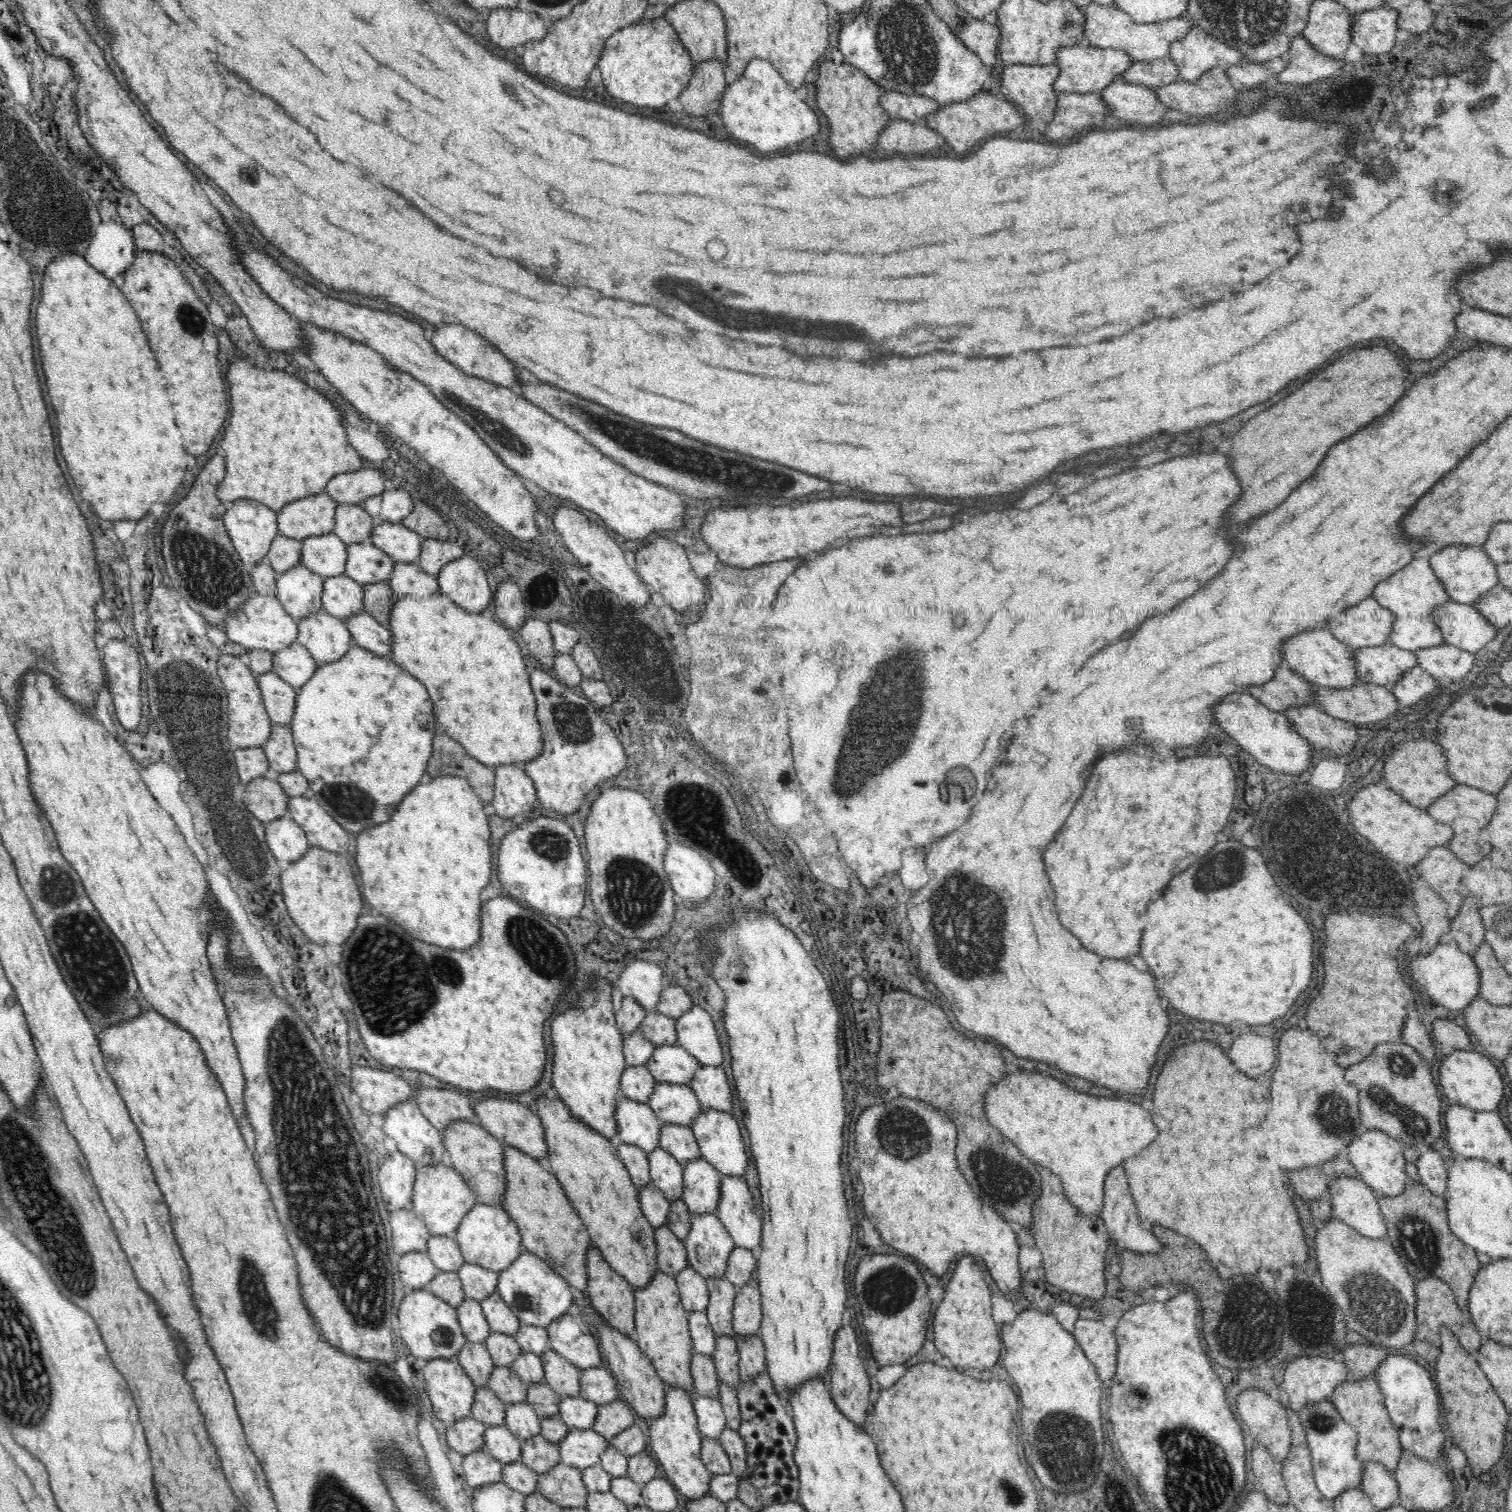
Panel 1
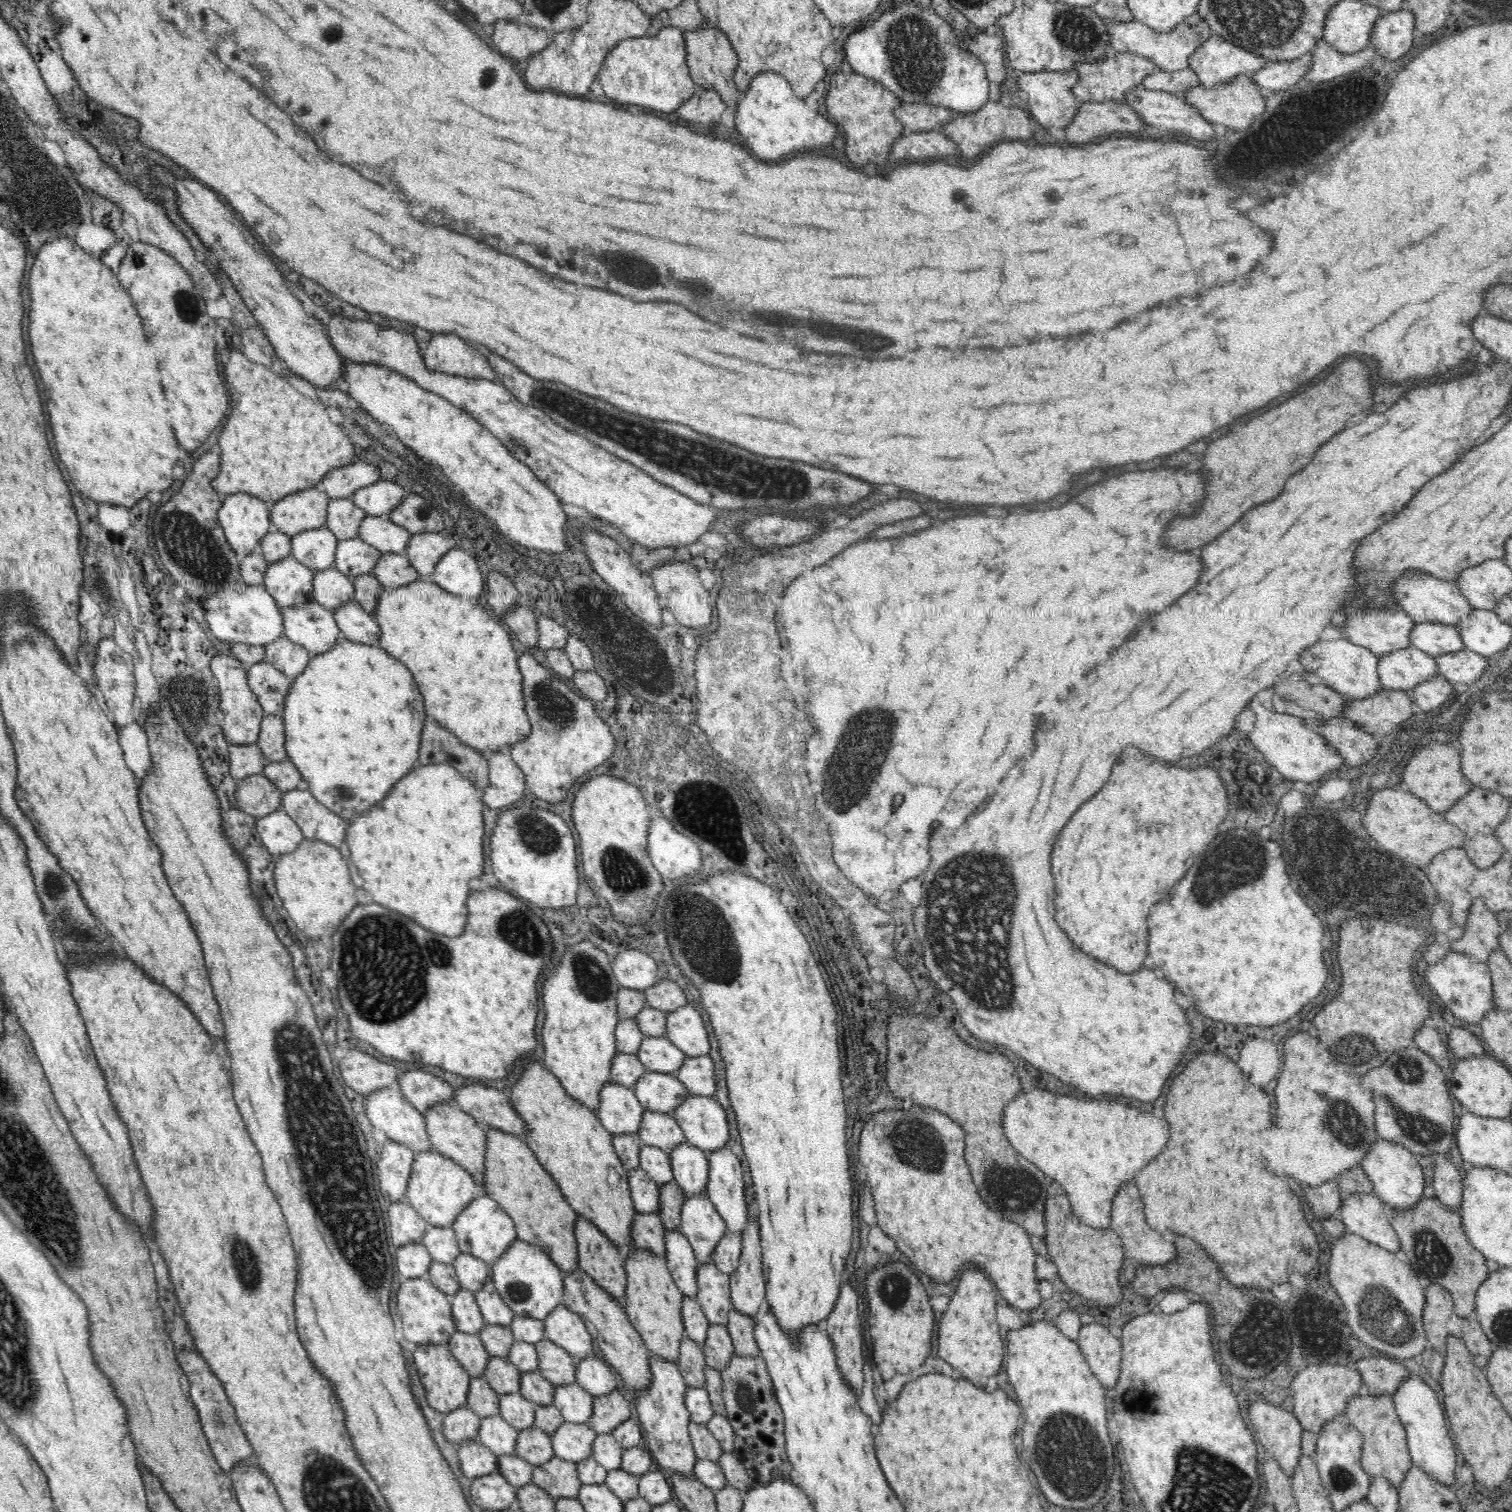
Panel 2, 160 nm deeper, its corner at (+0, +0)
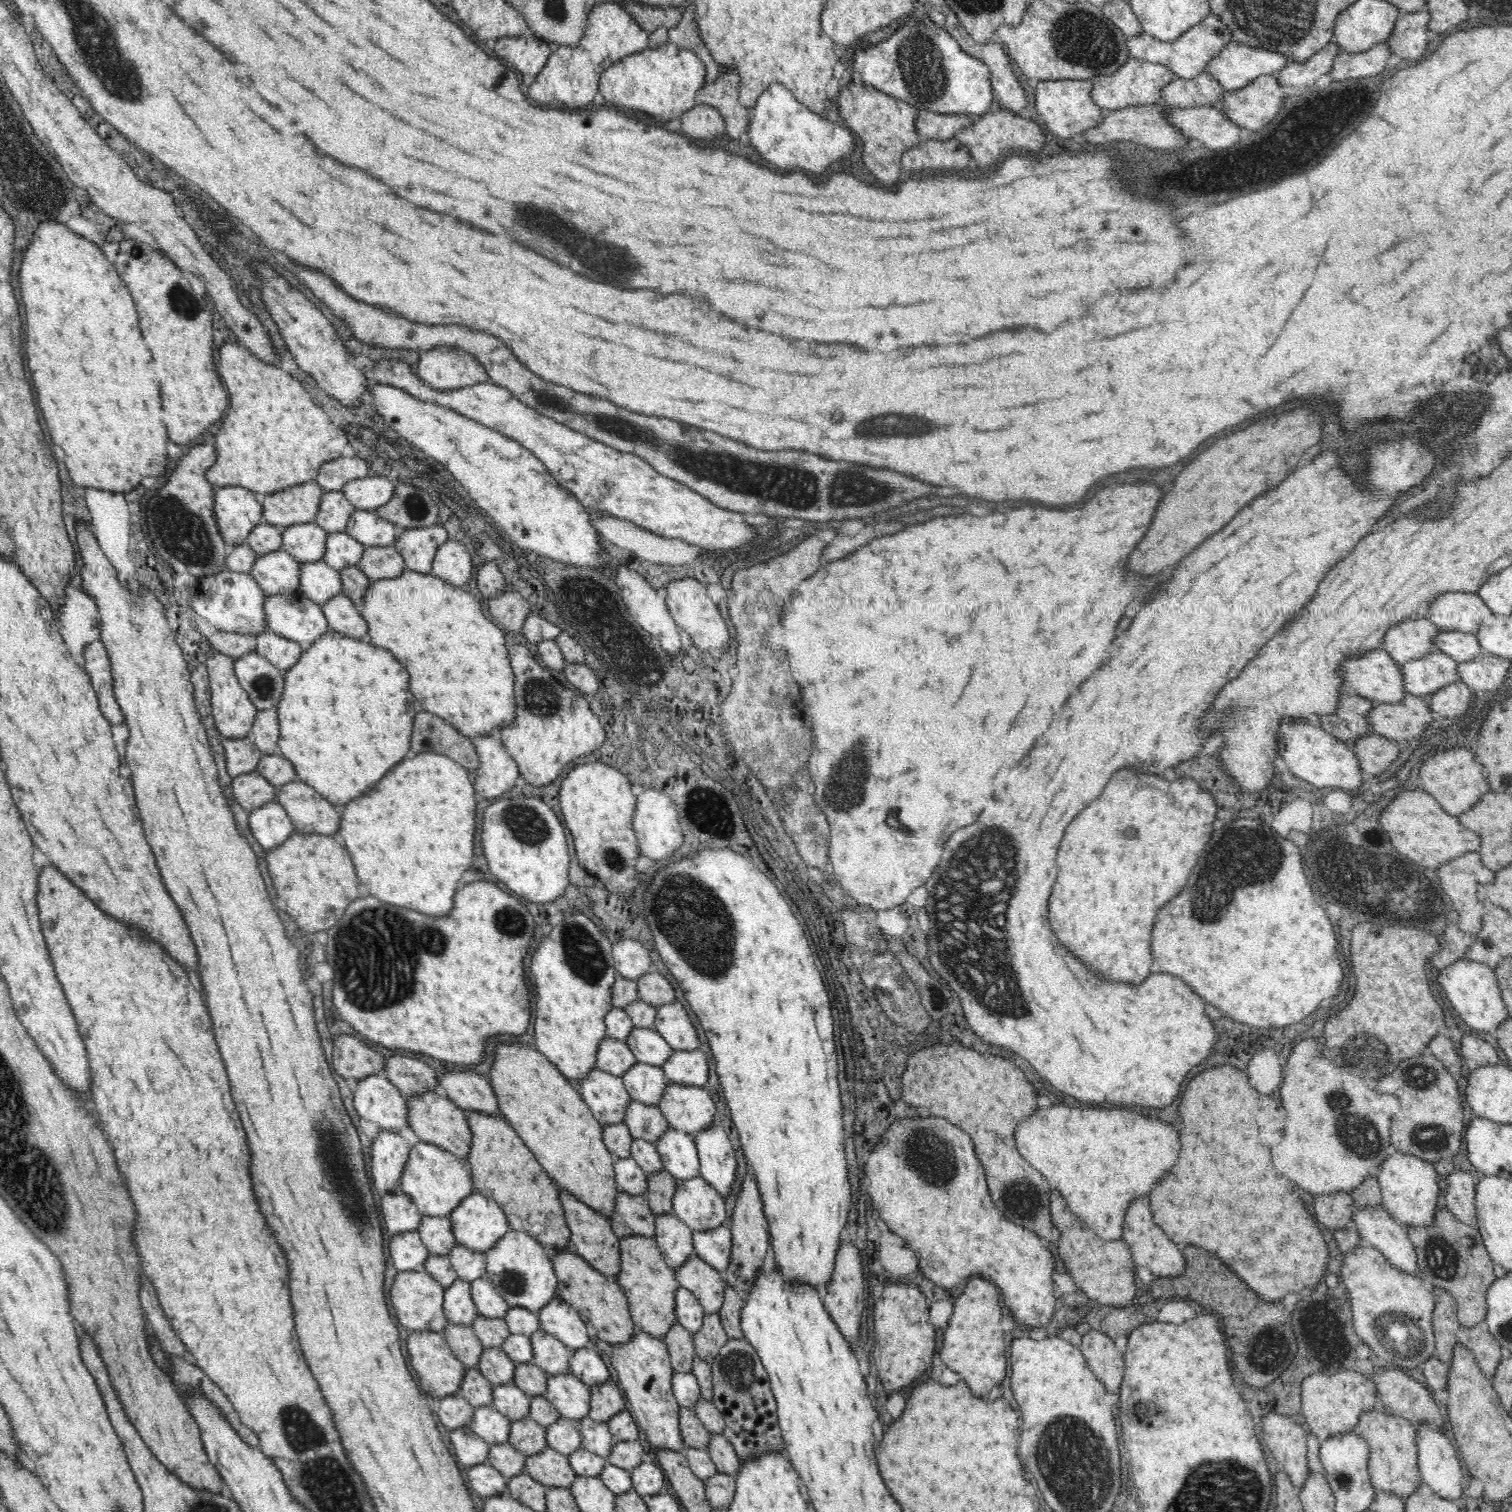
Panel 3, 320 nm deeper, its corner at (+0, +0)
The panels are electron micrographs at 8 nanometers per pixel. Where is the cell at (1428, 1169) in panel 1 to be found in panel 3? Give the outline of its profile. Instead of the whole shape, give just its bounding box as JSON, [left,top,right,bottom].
[1443,1169,1479,1228]

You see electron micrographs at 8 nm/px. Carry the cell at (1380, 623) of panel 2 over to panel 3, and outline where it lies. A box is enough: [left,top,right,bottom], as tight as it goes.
[1382,618,1442,665]

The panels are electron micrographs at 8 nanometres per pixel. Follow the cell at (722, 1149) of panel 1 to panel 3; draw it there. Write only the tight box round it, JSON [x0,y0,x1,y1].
[656,1081,716,1136]

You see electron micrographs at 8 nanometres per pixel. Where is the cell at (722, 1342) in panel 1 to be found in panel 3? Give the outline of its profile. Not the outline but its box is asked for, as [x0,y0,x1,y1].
[692,1312,729,1362]

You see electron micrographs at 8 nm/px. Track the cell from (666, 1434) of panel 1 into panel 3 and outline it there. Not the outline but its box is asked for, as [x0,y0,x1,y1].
[608,1329,686,1452]

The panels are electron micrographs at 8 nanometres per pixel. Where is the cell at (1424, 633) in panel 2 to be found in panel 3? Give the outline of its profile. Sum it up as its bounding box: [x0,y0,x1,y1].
[1436,631,1484,664]

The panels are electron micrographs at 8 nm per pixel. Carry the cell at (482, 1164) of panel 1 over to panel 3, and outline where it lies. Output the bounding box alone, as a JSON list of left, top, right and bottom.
[406,1091,472,1159]

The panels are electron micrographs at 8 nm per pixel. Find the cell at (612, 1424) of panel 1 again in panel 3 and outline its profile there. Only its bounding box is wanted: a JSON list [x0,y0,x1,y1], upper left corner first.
[588,1380,626,1423]

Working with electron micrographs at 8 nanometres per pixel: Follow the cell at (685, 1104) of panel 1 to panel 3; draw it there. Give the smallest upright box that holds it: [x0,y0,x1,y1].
[620,1062,668,1105]

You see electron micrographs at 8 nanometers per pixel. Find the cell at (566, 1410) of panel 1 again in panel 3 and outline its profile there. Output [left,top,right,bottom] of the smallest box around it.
[544,1372,589,1420]

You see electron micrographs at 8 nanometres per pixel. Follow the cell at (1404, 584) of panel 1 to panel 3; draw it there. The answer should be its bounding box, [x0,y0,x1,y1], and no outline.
[1428,592,1493,634]

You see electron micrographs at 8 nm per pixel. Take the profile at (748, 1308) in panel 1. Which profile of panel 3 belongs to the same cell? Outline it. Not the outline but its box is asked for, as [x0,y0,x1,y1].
[722,1167,770,1297]

